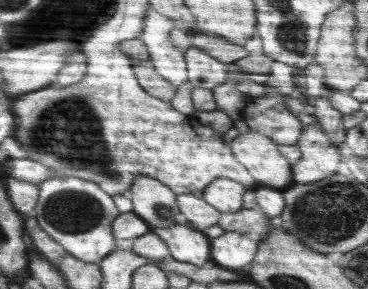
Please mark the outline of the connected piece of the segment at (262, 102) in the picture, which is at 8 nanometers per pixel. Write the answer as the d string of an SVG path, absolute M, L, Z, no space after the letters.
M268 76L264 86L266 86L266 96L250 98L244 108L242 119L249 126L249 130L256 130L269 136L278 145L296 145L304 126L282 104L284 96L296 94L298 88L294 80L284 82L284 80L276 80L274 76Z

